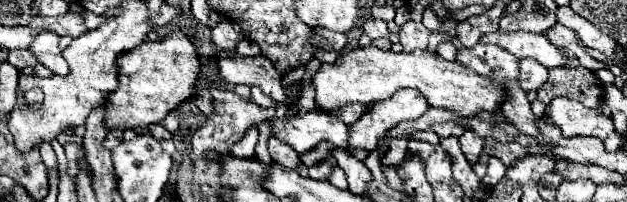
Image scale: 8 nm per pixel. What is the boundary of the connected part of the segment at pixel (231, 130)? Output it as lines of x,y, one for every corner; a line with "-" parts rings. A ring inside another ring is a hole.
211,89
211,95
213,95
213,101
215,101
215,117
207,119
191,135
191,153
189,153
191,161
197,161
199,157
203,157
203,151
219,151
223,157
227,157
229,151
231,151
231,147
245,137
245,131
249,129
249,125
261,123
265,119
273,119
275,117
275,111
263,109
263,107
255,105
251,99
241,99
233,91

